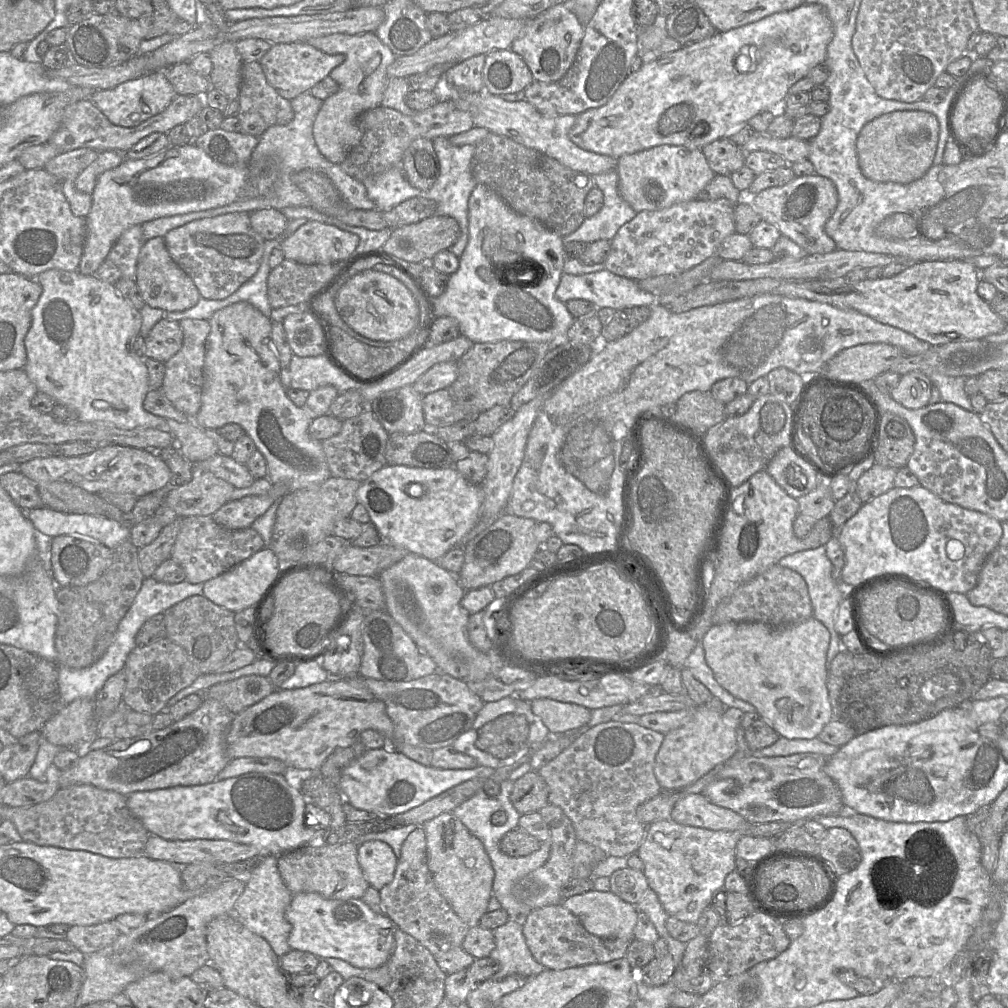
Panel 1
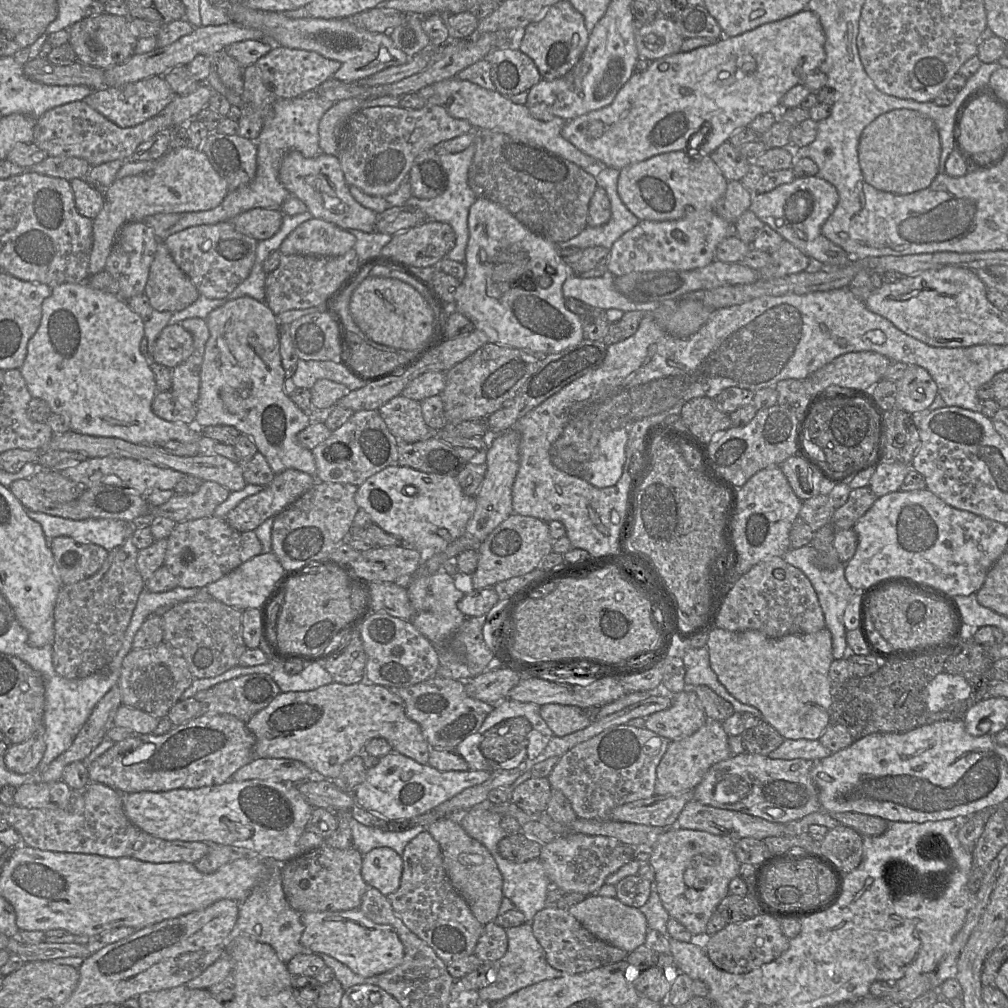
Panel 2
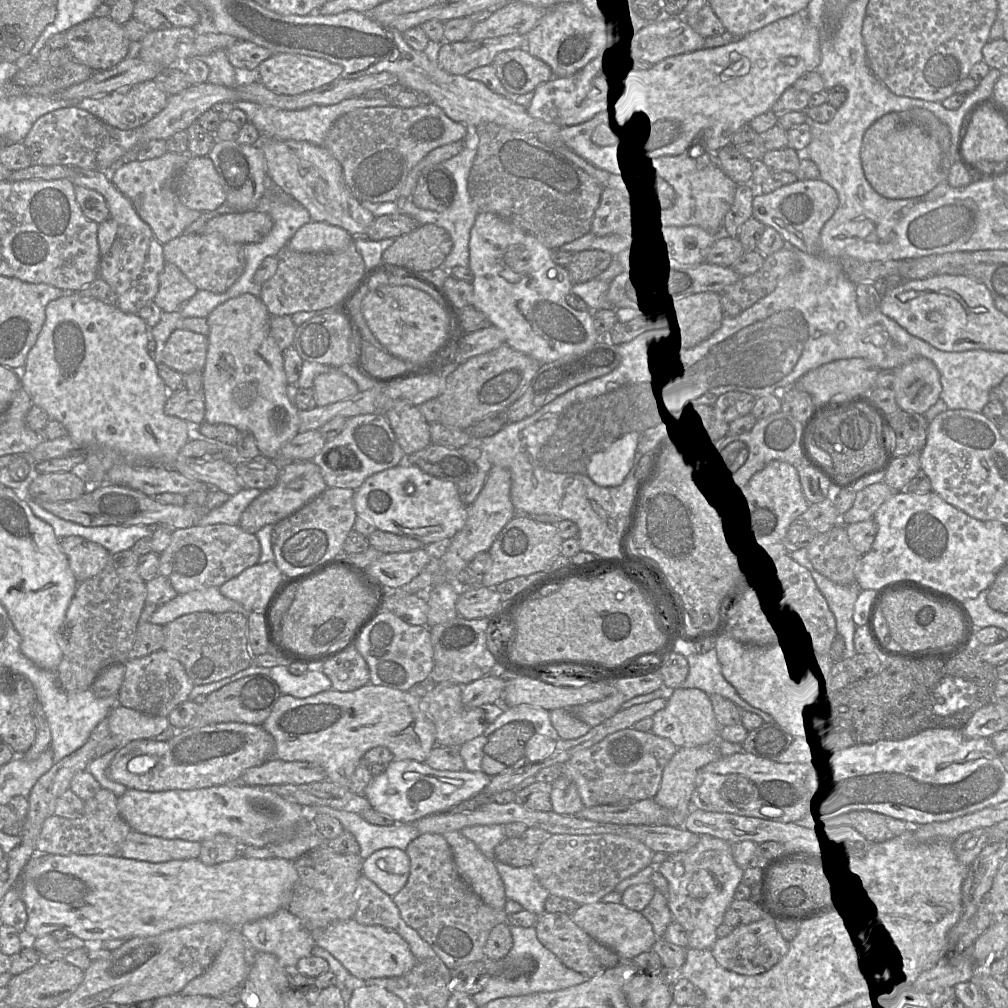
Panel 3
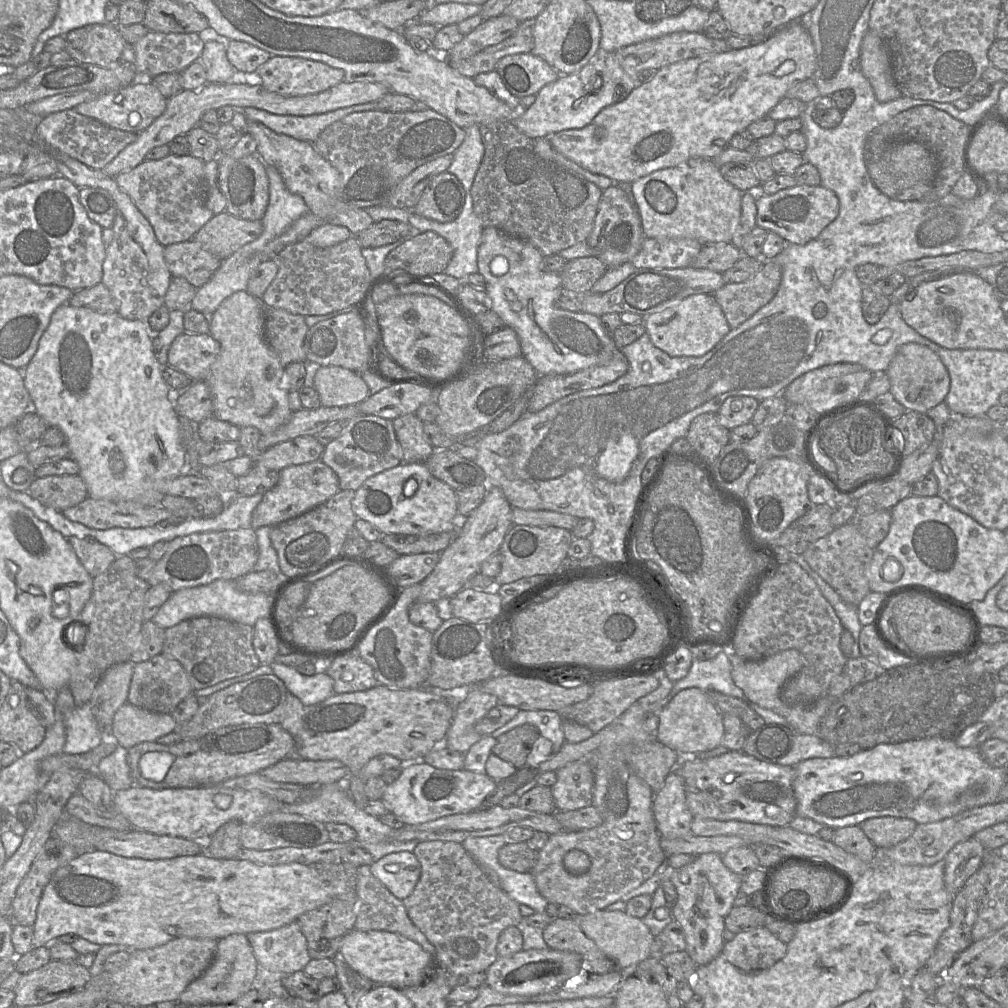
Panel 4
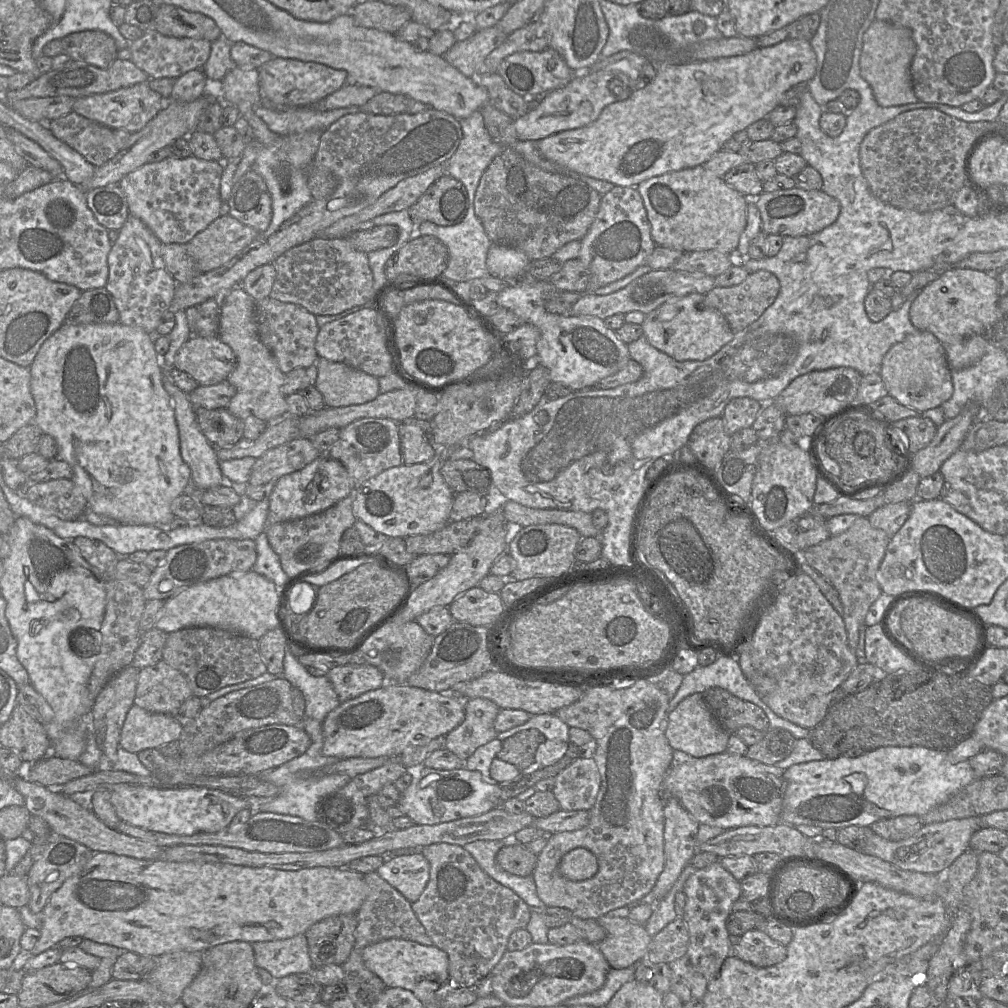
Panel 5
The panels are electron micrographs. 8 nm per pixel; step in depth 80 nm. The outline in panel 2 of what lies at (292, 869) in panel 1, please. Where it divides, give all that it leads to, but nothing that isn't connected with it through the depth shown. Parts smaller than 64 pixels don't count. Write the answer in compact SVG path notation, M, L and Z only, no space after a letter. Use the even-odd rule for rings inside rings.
M321 846L301 854L280 865L282 888L289 905L299 913L336 912L358 909L363 895L368 888L362 879L362 857L354 847L340 850L329 846Z

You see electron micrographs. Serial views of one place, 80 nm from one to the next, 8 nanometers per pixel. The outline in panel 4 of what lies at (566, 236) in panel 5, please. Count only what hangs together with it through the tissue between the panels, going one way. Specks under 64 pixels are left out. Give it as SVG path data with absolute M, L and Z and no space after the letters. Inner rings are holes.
M493 120L479 124L484 145L484 156L475 175L471 196L474 212L483 227L494 227L503 233L518 237L536 247L540 253L552 256L589 237L602 190L573 170L547 158L535 147L535 141L520 132L514 121Z

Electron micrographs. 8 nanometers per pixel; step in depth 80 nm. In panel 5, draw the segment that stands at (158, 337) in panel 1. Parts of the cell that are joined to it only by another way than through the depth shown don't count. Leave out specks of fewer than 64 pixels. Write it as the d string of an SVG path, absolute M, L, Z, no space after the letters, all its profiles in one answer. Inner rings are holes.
M192 335L178 350L174 367L191 376L200 386L227 381L236 357L218 337Z

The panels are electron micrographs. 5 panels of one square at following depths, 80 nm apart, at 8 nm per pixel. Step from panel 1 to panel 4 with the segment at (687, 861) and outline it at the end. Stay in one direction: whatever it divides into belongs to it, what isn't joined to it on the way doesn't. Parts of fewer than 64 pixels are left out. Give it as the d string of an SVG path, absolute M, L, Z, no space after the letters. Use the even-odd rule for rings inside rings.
M714 852L700 854L691 863L675 869L670 878L677 891L677 899L670 908L671 915L683 929L685 951L696 966L709 963L721 953L724 919L740 890L741 876L729 870L721 858L722 855Z

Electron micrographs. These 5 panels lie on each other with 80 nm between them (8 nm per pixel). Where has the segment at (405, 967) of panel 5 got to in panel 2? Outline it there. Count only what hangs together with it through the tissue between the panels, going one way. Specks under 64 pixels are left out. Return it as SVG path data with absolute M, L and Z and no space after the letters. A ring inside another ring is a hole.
M358 909L336 912L301 913L305 953L326 954L362 977L388 972L401 964L404 946L391 925L376 924Z

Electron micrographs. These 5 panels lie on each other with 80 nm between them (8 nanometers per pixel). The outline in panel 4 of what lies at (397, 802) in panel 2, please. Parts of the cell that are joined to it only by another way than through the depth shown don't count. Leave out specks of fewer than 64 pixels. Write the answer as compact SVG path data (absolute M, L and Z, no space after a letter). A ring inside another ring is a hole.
M414 761L404 763L400 776L386 787L381 800L388 812L396 815L405 825L413 825L478 810L497 784L488 775L466 769L438 769L423 761Z

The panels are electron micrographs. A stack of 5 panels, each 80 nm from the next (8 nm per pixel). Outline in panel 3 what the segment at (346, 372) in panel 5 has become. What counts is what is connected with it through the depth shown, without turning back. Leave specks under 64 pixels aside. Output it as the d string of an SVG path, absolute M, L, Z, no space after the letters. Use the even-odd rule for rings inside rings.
M338 368L317 375L312 389L317 406L333 404L359 392L356 382Z

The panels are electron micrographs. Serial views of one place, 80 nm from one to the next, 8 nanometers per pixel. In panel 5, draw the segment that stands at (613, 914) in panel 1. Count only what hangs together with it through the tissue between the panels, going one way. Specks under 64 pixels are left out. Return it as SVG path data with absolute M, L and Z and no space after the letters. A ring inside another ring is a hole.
M604 915L596 919L606 930L606 937L597 943L611 968L625 969L646 959L651 936L645 926L629 918Z

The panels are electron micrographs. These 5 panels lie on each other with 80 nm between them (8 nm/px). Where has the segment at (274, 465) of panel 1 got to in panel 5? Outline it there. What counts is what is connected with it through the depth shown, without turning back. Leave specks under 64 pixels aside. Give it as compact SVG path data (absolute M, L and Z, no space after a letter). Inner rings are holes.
M241 286L231 289L219 299L217 337L231 347L236 357L235 368L227 378L227 382L235 387L236 394L228 404L227 410L241 420L255 416L269 423L285 417L288 415L286 396L282 392L285 374L258 336L255 322L256 301Z

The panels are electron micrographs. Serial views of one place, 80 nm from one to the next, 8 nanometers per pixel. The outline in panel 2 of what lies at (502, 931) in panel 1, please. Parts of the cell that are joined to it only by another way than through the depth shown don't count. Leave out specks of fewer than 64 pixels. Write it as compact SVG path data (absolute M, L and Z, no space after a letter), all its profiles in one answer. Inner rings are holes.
M531 922L506 929L508 937L508 949L506 954L493 962L493 976L490 983L483 989L478 990L479 1000L483 1004L492 1005L518 990L527 986L561 977L564 973L551 967L545 956L544 949L533 935Z

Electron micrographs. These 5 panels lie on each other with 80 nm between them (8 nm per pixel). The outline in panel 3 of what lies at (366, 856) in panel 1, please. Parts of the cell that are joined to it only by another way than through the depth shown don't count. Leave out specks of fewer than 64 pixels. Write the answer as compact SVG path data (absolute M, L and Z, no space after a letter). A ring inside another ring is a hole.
M383 848L363 861L362 874L390 897L406 885L410 874L410 860L399 848Z

